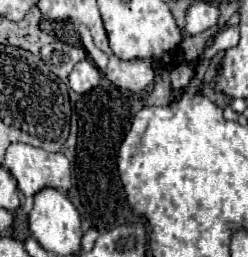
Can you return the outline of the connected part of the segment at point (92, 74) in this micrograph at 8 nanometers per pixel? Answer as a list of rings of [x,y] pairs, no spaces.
[[[82,60],[70,72],[68,82],[70,82],[70,88],[74,92],[84,94],[84,92],[88,92],[88,90],[92,90],[92,88],[98,86],[98,82],[100,82],[100,70],[90,60]]]

